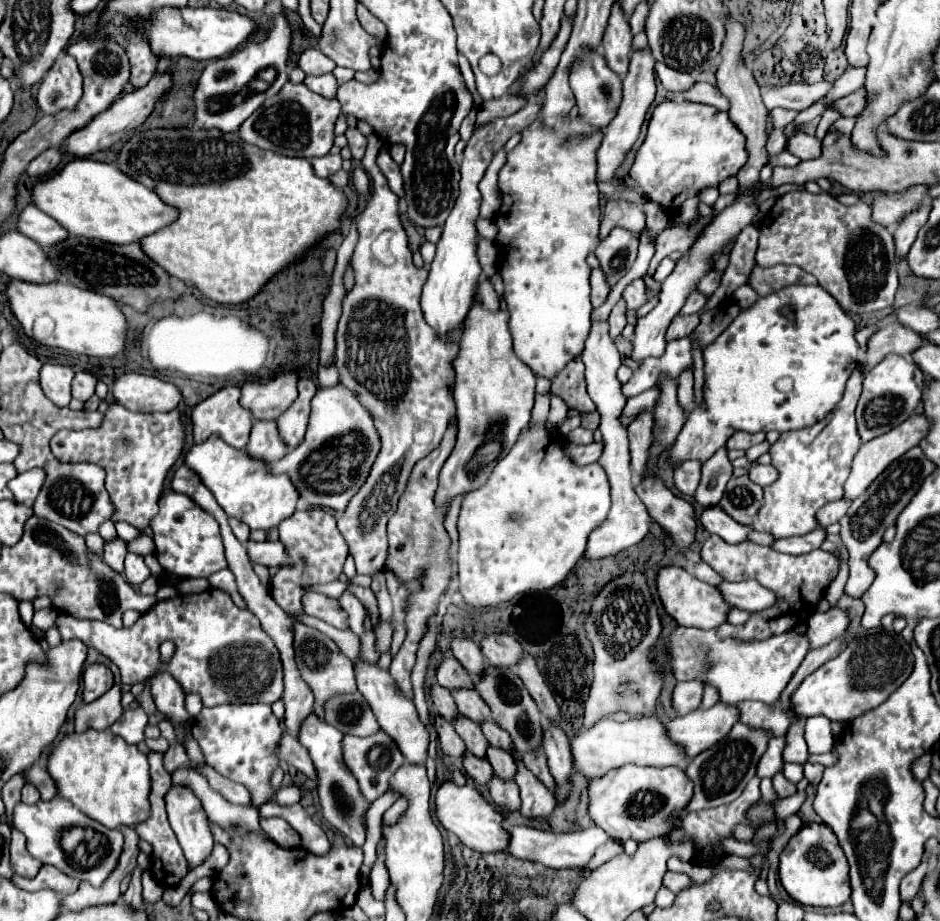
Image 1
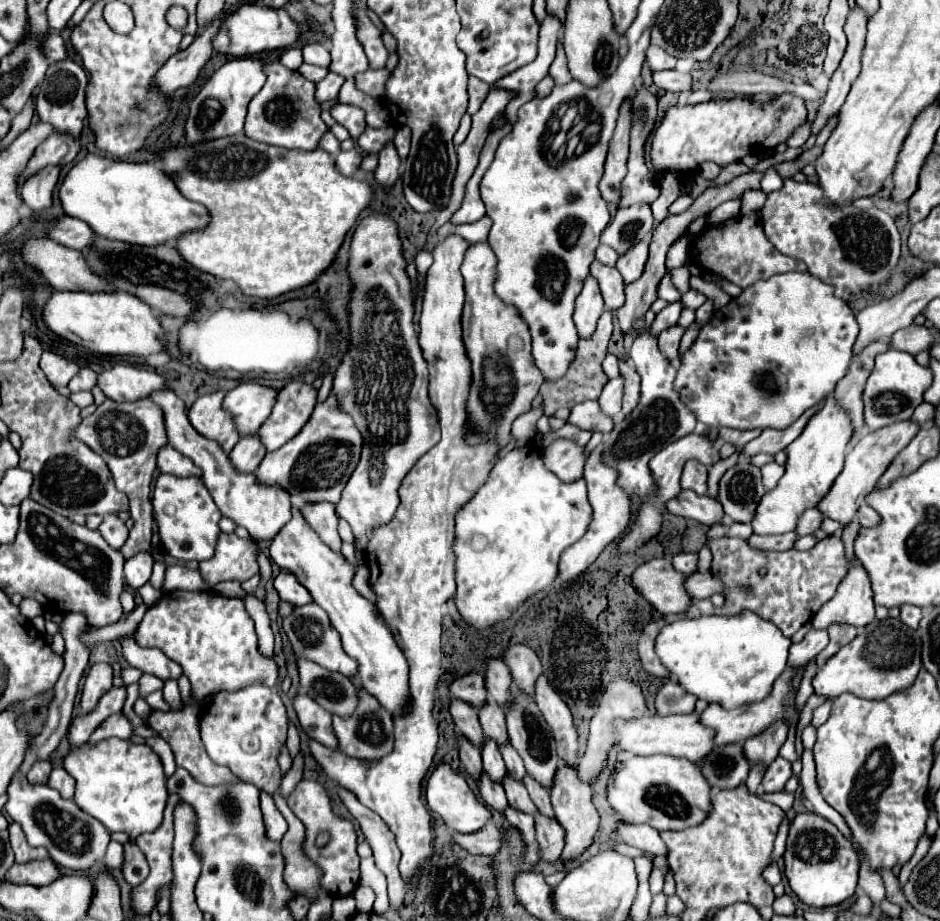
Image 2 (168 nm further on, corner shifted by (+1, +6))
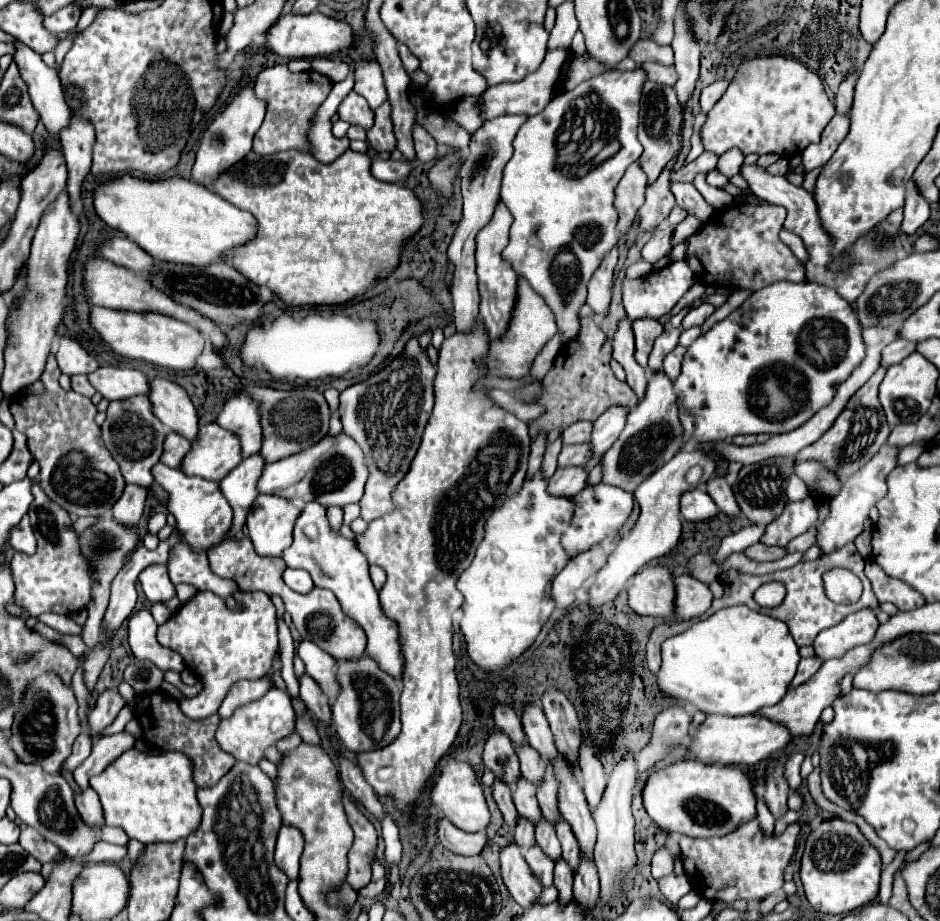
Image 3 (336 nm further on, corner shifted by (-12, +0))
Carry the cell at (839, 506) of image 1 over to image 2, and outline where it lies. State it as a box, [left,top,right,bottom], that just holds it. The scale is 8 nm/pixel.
[794,508,822,536]

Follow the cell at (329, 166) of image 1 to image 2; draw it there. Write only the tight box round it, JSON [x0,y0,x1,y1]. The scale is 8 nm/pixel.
[336,150,362,176]

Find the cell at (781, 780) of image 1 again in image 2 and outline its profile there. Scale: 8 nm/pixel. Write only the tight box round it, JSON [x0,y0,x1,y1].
[762,756,792,792]

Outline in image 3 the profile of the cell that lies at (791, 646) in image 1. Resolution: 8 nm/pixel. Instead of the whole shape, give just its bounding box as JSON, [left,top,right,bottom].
[657,606,801,716]

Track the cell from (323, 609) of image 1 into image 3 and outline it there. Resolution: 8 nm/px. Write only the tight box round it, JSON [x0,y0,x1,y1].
[283,568,313,594]

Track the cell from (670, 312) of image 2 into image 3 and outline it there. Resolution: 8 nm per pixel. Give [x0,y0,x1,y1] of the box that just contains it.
[649,328,683,374]

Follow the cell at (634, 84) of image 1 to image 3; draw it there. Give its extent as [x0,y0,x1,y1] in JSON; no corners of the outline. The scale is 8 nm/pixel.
[615,160,647,234]

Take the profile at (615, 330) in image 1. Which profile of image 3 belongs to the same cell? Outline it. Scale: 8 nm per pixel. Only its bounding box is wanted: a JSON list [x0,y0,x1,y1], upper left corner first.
[529,318,637,436]

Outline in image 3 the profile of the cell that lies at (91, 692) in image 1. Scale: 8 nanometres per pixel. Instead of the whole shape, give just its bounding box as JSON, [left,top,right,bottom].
[89,690,125,732]

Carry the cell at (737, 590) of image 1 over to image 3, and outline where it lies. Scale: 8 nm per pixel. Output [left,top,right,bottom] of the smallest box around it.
[675,576,713,620]

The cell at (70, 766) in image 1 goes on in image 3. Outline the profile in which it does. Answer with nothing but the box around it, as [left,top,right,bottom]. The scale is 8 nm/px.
[91,748,201,844]

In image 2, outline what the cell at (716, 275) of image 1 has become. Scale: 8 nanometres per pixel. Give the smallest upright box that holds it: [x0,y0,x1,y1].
[680,290,706,310]

